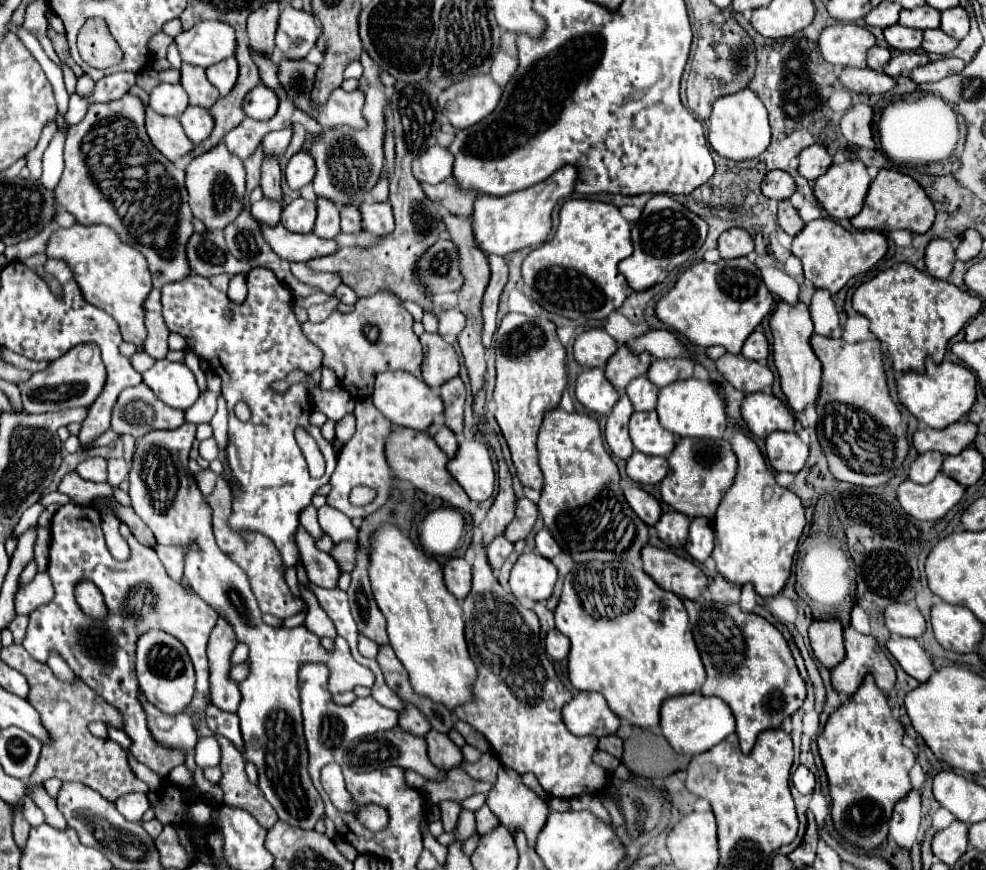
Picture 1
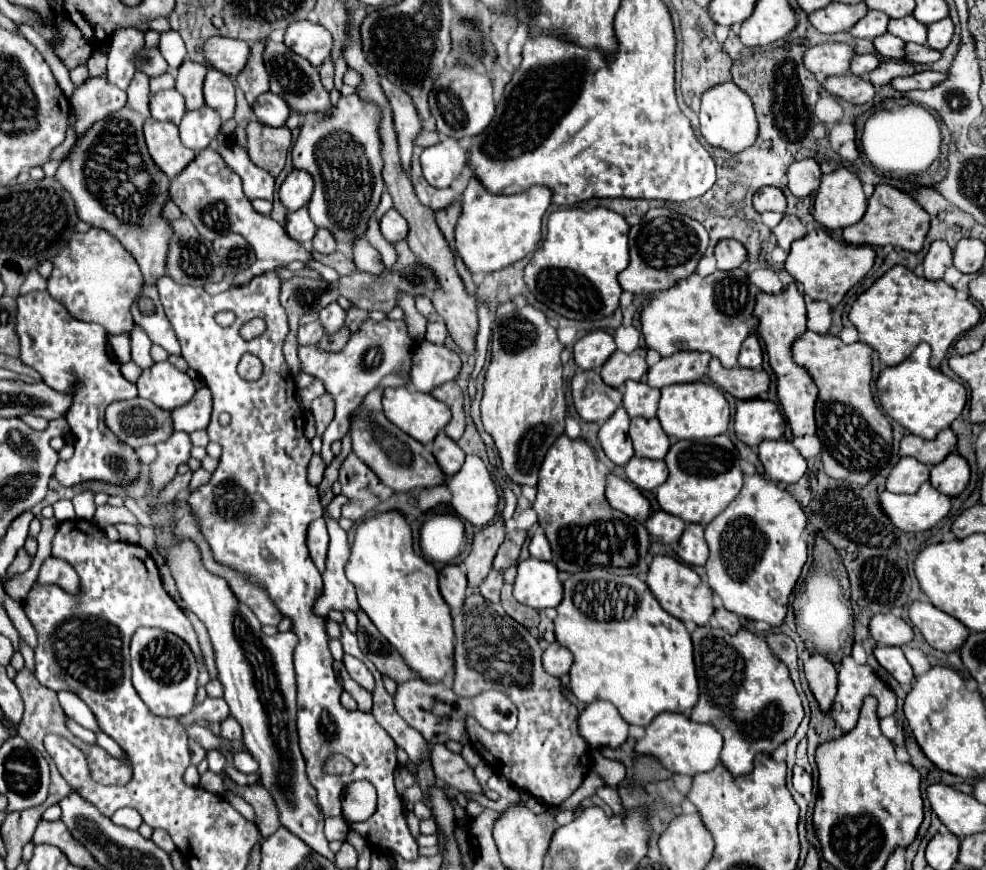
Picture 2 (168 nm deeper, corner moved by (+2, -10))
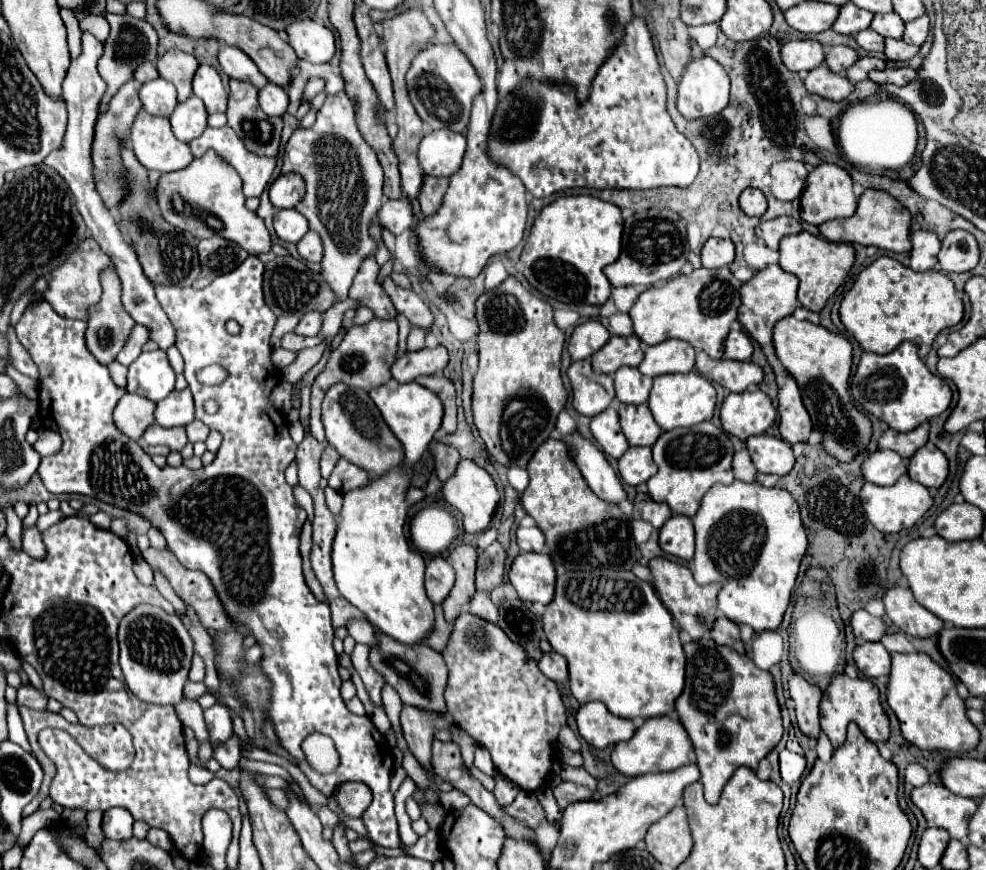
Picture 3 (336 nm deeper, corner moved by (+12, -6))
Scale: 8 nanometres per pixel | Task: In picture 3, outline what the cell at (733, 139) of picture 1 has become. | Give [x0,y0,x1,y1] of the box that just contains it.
[676,58,730,118]

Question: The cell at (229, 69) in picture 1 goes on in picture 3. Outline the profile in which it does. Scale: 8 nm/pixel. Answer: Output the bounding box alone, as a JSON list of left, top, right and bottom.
[192,64,226,114]

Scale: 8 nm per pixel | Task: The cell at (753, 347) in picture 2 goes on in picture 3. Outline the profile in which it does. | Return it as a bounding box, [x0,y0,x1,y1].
[724,330,754,360]

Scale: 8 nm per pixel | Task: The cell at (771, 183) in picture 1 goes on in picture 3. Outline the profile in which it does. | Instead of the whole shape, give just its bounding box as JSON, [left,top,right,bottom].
[740,188,768,216]

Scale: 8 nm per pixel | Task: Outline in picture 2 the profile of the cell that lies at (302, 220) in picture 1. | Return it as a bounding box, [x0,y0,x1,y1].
[284,208,316,244]

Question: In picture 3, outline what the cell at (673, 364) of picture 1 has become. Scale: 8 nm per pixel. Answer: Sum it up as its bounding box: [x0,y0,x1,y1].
[638,340,694,376]

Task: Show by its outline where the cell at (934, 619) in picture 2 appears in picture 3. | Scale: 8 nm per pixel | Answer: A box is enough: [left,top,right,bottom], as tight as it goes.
[882,584,944,638]

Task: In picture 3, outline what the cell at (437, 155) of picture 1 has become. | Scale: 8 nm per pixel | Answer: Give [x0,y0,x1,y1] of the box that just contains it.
[418,130,466,176]

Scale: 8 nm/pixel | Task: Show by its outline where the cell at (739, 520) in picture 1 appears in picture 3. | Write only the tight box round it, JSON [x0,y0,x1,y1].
[690,480,808,632]

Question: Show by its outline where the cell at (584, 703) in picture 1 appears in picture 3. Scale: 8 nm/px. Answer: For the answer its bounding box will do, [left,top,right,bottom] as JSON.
[576,702,636,748]

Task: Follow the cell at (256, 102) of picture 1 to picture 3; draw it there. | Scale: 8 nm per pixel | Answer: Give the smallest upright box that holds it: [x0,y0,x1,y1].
[258,82,290,116]

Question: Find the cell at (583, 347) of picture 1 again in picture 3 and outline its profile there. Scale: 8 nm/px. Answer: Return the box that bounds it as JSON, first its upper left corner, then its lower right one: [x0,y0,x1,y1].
[568,320,610,360]

